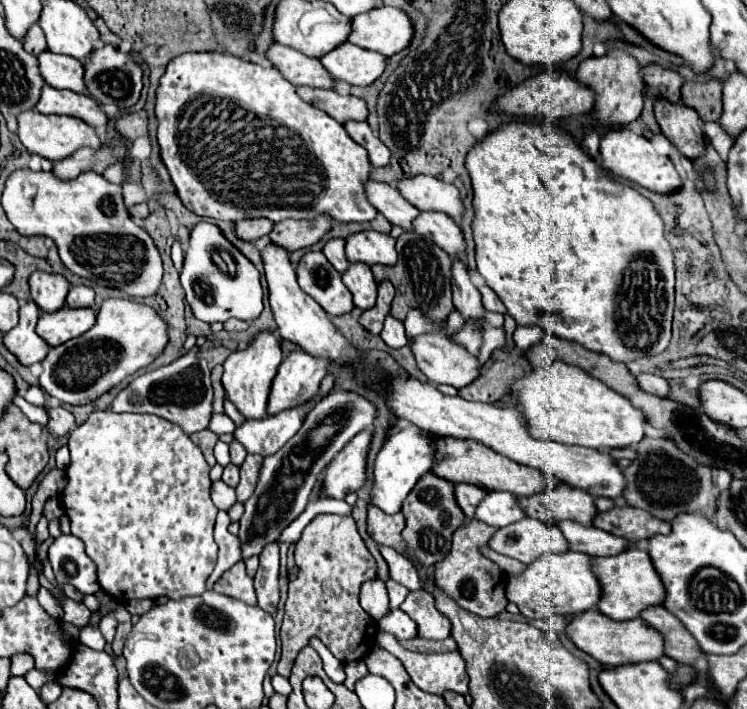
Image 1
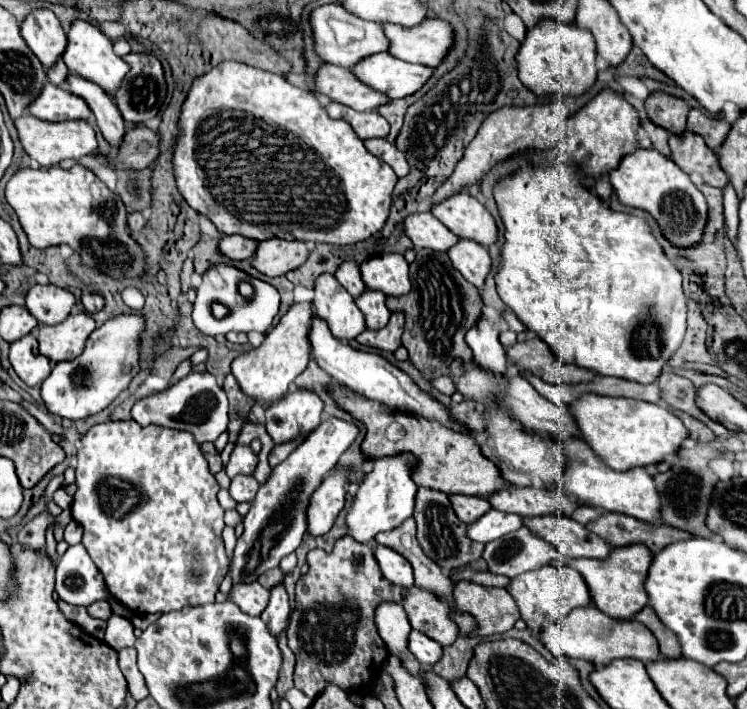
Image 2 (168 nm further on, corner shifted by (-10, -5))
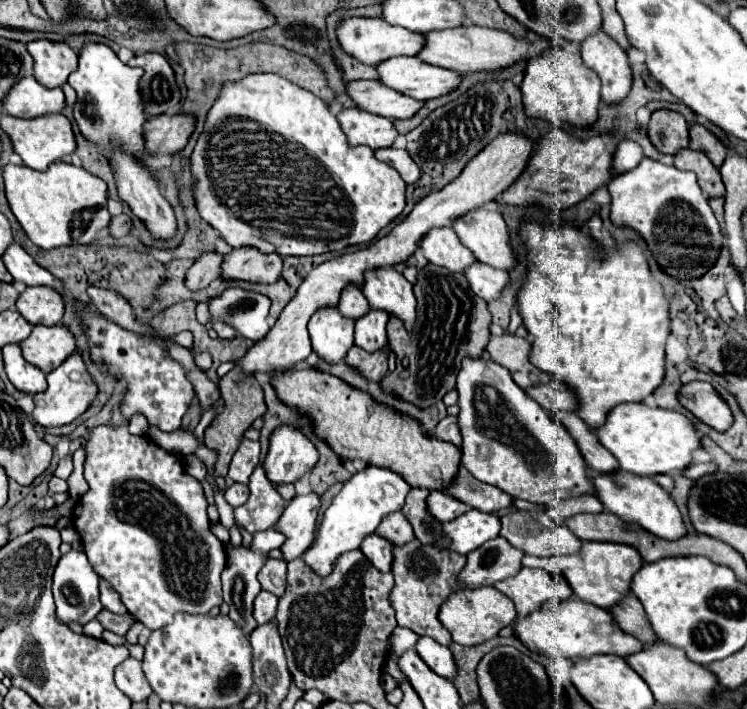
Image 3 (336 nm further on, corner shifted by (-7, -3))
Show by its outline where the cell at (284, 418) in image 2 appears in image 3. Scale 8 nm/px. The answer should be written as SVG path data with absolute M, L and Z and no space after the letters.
M281 426L271 434L263 470L273 484L295 484L315 468L317 460L315 446L299 430Z

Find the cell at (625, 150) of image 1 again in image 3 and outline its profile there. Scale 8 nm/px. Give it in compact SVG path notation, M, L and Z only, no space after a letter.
M643 158L637 168L613 178L607 190L611 194L611 222L635 230L647 242L659 268L675 282L697 280L717 262L723 234L693 172Z

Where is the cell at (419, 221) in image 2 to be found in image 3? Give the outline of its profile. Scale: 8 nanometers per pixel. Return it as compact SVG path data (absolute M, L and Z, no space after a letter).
M433 228L419 248L433 264L439 264L449 272L465 274L465 270L477 262L475 254L461 244L453 228Z

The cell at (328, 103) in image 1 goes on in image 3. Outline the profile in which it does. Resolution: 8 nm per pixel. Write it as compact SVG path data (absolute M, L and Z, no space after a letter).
M349 108L337 114L337 118L351 146L369 146L373 150L391 148L393 140L397 138L393 122L383 116L375 116L359 108Z

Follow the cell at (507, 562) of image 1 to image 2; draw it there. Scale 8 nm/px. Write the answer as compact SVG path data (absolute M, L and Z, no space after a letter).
M418 488L416 496L416 510L414 510L414 520L418 524L418 542L428 558L438 562L438 566L444 572L450 572L452 568L466 566L470 562L476 562L482 558L484 546L480 542L470 542L466 538L466 524L458 522L454 508L450 506L450 496L438 490L430 488Z

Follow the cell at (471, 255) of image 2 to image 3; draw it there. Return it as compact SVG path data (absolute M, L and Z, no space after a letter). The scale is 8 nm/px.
M477 262L477 264L469 266L465 276L471 284L471 290L479 298L483 298L485 302L493 302L493 300L501 298L503 290L509 286L509 274L507 272L491 268L483 262Z

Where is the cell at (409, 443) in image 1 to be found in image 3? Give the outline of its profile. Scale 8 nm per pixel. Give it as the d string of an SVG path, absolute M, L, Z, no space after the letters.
M367 466L363 472L353 474L343 484L343 490L333 498L331 506L325 510L323 520L313 538L313 544L307 548L307 552L303 552L305 564L317 576L329 576L341 554L355 550L367 534L373 534L375 528L381 524L383 516L403 508L405 496L409 490L411 490L411 486L403 480L403 476L399 476L397 472L391 472L387 468Z

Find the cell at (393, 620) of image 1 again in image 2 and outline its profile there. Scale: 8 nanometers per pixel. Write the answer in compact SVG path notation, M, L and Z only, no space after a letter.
M412 630L410 638L408 638L408 650L414 654L414 658L418 658L418 662L424 668L430 668L434 662L440 660L442 656L442 646L434 640L430 640L426 634Z

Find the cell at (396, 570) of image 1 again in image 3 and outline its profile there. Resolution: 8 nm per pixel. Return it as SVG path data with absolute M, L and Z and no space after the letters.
M377 534L365 536L359 550L367 556L367 560L381 572L391 572L393 564L393 544Z

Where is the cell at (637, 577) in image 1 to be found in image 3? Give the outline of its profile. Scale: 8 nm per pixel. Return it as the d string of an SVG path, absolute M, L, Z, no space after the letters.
M583 542L577 554L567 556L523 556L523 566L543 568L559 580L567 580L573 594L585 602L597 604L601 608L611 608L629 594L631 576L643 566L639 552L623 544L603 544L603 542Z

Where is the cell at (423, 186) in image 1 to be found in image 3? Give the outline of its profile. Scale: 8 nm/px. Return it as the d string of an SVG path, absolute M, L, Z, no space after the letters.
M477 208L467 216L459 218L453 226L461 242L471 248L479 262L499 270L513 270L517 264L509 228L503 214L497 210Z

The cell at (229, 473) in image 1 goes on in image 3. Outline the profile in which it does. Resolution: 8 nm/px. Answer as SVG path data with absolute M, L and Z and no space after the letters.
M233 484L231 488L225 490L225 500L227 500L233 508L245 504L247 498L249 498L249 488L243 486L243 484Z

